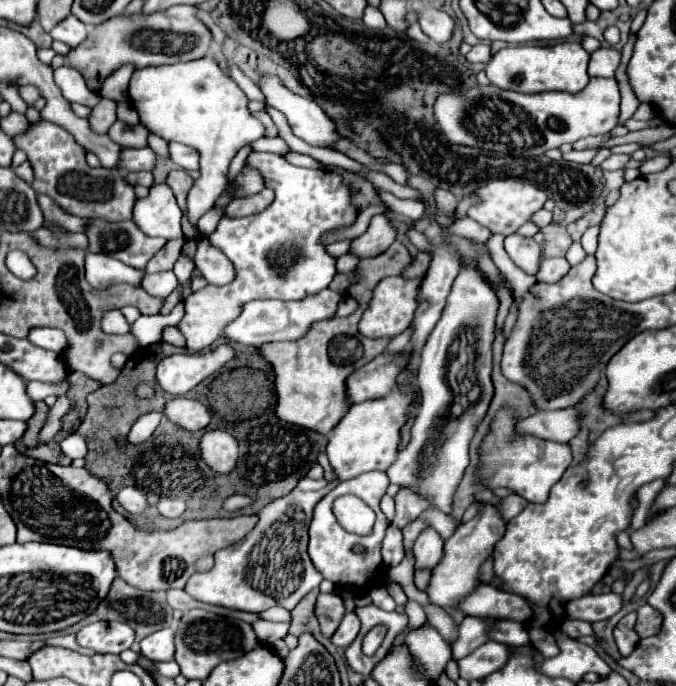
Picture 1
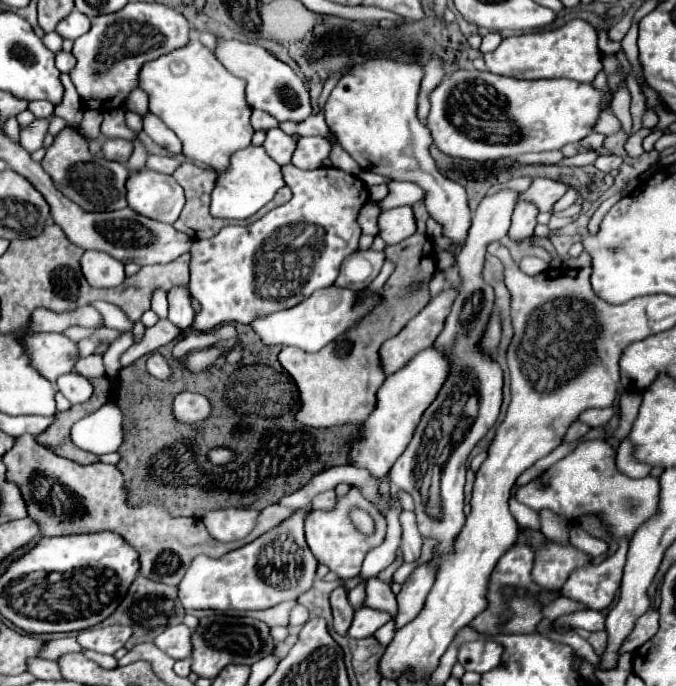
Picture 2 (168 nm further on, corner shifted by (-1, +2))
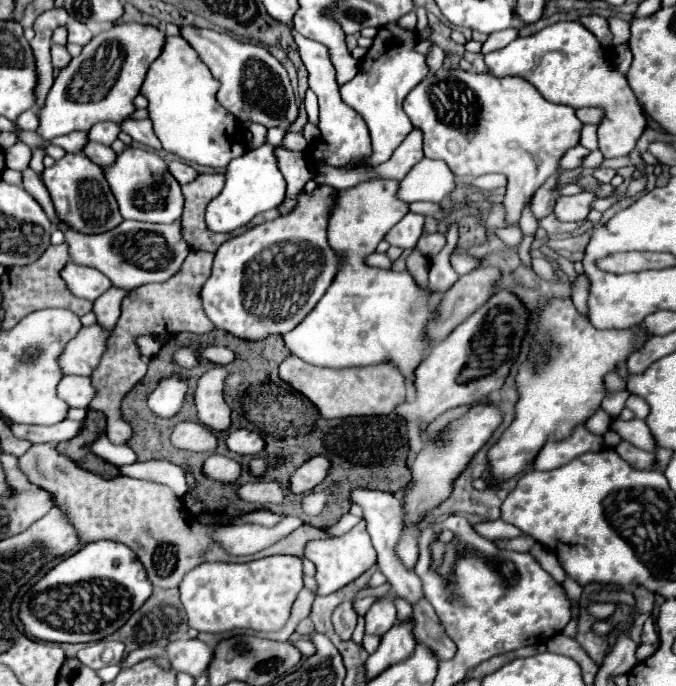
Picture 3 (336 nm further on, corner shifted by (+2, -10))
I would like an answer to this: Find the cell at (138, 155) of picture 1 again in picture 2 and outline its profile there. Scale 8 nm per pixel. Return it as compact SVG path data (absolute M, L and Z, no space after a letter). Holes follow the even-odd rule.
M115 138L115 140L105 140L105 144L103 144L103 156L107 160L115 160L115 162L125 164L131 154L133 154L133 144L127 140Z

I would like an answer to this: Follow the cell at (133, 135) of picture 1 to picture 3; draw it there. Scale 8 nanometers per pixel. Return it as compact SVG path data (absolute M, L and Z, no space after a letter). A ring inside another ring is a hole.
M100 122L94 124L92 130L88 130L88 140L110 146L118 138L118 134L120 134L120 126L116 122Z

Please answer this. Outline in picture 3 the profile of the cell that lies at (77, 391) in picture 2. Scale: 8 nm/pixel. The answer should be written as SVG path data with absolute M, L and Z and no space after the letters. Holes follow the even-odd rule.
M64 376L58 384L58 394L68 402L70 408L88 408L96 390L88 376Z

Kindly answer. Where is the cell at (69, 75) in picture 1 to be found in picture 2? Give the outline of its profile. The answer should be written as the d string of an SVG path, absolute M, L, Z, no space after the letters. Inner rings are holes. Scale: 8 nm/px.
M57 52L57 68L59 68L59 72L63 72L63 74L71 74L71 68L75 68L75 56L73 54L69 54L69 52Z

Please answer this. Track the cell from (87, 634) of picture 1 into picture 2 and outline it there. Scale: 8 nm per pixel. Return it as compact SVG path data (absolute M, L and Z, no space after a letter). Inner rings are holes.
M103 626L103 628L87 628L77 634L77 642L83 648L97 650L103 654L115 654L125 642L131 638L131 628L127 626Z

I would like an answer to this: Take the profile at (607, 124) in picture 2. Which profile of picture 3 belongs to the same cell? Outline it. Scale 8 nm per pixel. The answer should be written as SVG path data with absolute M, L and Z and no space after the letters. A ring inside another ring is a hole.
M584 124L580 132L580 144L586 146L588 150L598 148L598 136L596 136L596 126L594 124Z

